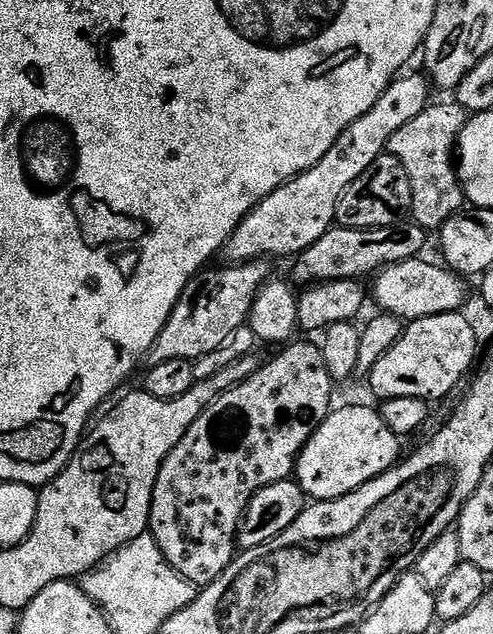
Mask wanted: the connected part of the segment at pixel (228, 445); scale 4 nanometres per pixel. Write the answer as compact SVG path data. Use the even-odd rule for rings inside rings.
M287 343L279 351L283 352L275 360L268 361L263 368L261 365L249 378L237 384L235 388L231 388L229 392L222 393L218 399L213 400L204 410L204 414L200 414L200 418L196 418L196 422L192 422L188 434L184 434L184 438L178 443L176 450L172 450L172 454L168 454L168 458L160 466L160 474L156 478L156 486L152 490L152 506L150 507L150 526L148 532L149 535L156 538L156 546L160 546L160 552L164 554L164 558L168 558L168 566L172 566L172 570L176 570L176 574L180 574L190 584L205 586L216 582L219 576L225 574L227 568L234 562L238 526L242 523L242 515L246 512L250 499L260 490L264 490L281 480L289 480L295 475L298 466L298 455L304 450L308 441L316 434L318 427L326 421L327 416L332 411L330 399L334 396L336 381L328 374L328 365L324 362L324 354L321 347L317 343L298 343Z

